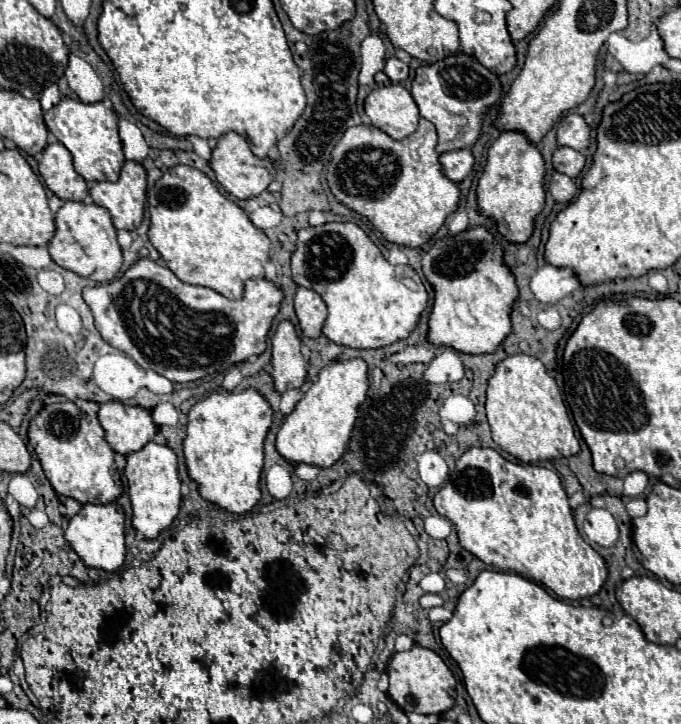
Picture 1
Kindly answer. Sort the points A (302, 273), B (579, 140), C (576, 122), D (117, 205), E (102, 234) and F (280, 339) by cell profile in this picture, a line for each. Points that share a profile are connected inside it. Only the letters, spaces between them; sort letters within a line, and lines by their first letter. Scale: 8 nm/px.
A
B C
D
E
F

